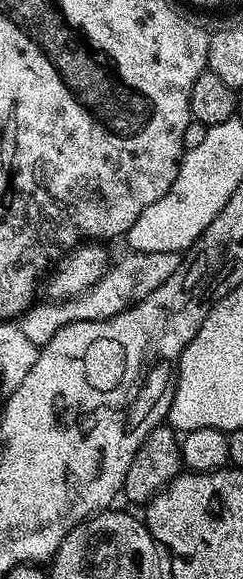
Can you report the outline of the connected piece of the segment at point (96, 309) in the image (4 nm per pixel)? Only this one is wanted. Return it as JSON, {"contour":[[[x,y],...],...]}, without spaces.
{"contour":[[[173,251],[127,252],[121,260],[116,260],[106,269],[104,275],[92,285],[93,292],[87,290],[71,300],[61,303],[60,312],[77,304],[77,316],[53,316],[53,302],[36,303],[20,317],[23,334],[38,348],[45,346],[66,324],[77,321],[101,321],[124,312],[142,301],[153,290],[157,290],[181,265],[182,253]]]}

